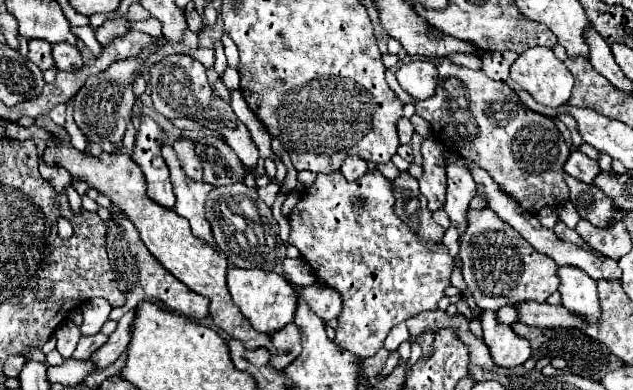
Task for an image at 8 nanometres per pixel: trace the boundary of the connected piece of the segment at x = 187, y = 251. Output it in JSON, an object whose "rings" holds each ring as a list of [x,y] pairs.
{"rings":[[[51,135],[51,141],[47,143],[43,151],[43,159],[49,165],[61,165],[65,167],[73,177],[85,181],[89,187],[97,189],[101,195],[109,197],[111,203],[135,223],[135,227],[141,233],[141,239],[149,253],[161,261],[161,265],[173,273],[181,283],[185,283],[191,291],[199,295],[209,295],[211,299],[211,319],[213,323],[223,329],[233,339],[239,339],[247,349],[257,347],[271,347],[271,339],[267,333],[259,333],[251,327],[251,323],[243,317],[239,307],[233,303],[231,293],[227,289],[227,259],[213,251],[213,247],[207,247],[203,241],[195,239],[189,223],[185,217],[177,215],[173,209],[161,207],[145,193],[145,177],[141,173],[141,167],[125,153],[117,155],[101,155],[101,159],[93,159],[87,151],[75,149],[71,143],[61,141],[57,135]]]}

